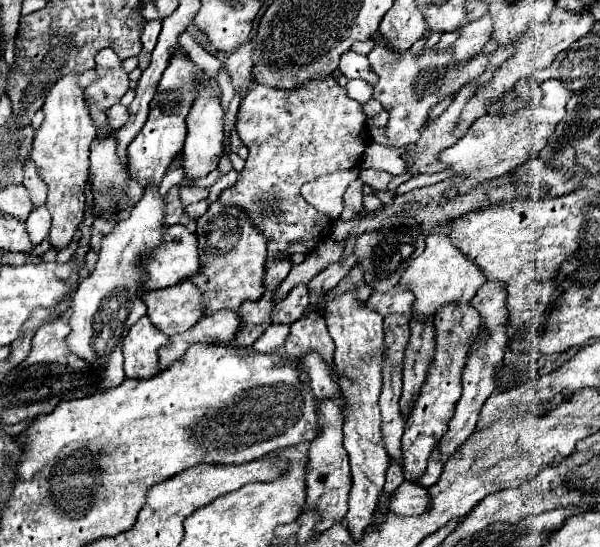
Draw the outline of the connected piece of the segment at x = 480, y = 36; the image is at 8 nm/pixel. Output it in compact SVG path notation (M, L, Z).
M483 16L477 22L469 22L467 26L457 30L457 40L453 42L451 50L453 54L453 62L467 62L473 56L477 56L481 52L481 48L487 44L491 34L491 16Z

